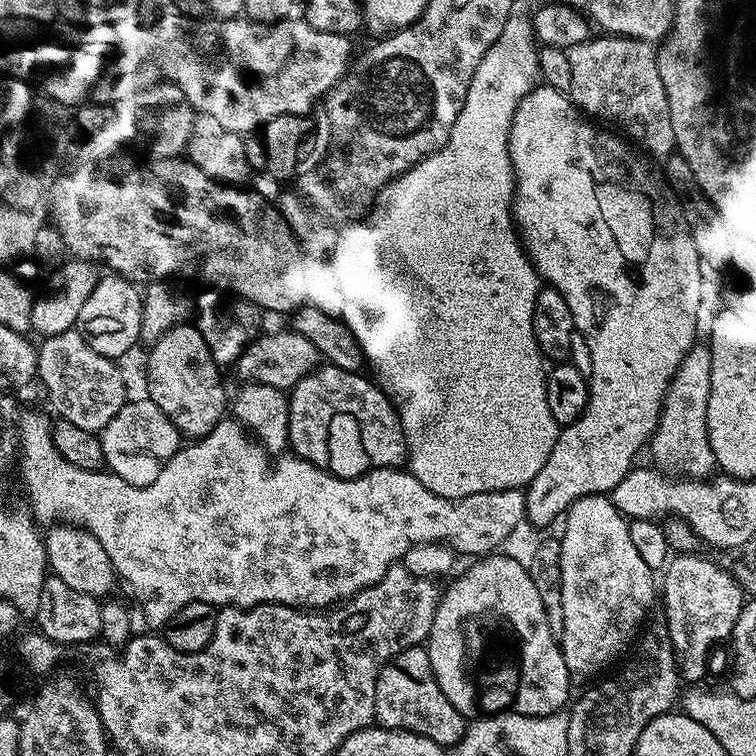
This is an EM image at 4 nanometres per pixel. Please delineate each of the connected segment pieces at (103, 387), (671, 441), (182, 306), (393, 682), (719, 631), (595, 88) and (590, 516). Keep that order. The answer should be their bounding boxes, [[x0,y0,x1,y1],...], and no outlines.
[[36,330,130,434],[650,343,717,480],[140,282,258,366],[374,646,466,750],[662,554,746,682],[567,34,676,158],[558,495,658,677]]

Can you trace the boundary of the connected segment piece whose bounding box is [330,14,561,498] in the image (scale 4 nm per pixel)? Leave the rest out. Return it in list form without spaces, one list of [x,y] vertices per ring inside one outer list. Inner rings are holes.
[[[527,15],[509,16],[506,26],[502,26],[502,34],[498,34],[494,46],[486,50],[486,58],[478,62],[478,70],[474,70],[474,78],[470,78],[470,90],[466,90],[466,102],[462,102],[462,110],[458,118],[454,118],[450,138],[446,138],[446,142],[434,154],[430,154],[380,189],[366,215],[359,220],[345,223],[336,233],[336,244],[330,253],[330,263],[334,274],[338,274],[338,283],[342,290],[344,325],[351,330],[358,346],[363,350],[367,367],[372,367],[371,375],[375,383],[396,409],[408,447],[407,471],[412,472],[414,478],[418,478],[418,482],[426,486],[426,490],[442,498],[466,498],[470,494],[511,488],[527,489],[534,474],[538,474],[538,470],[546,466],[550,450],[554,450],[554,442],[561,429],[554,414],[550,414],[550,402],[546,402],[546,360],[532,330],[534,302],[542,281],[524,251],[514,227],[512,198],[516,195],[516,175],[508,153],[508,131],[512,125],[514,110],[518,110],[518,102],[522,102],[522,98],[526,98],[526,94],[530,94],[530,90],[537,87],[540,80],[539,57],[531,19]]]

